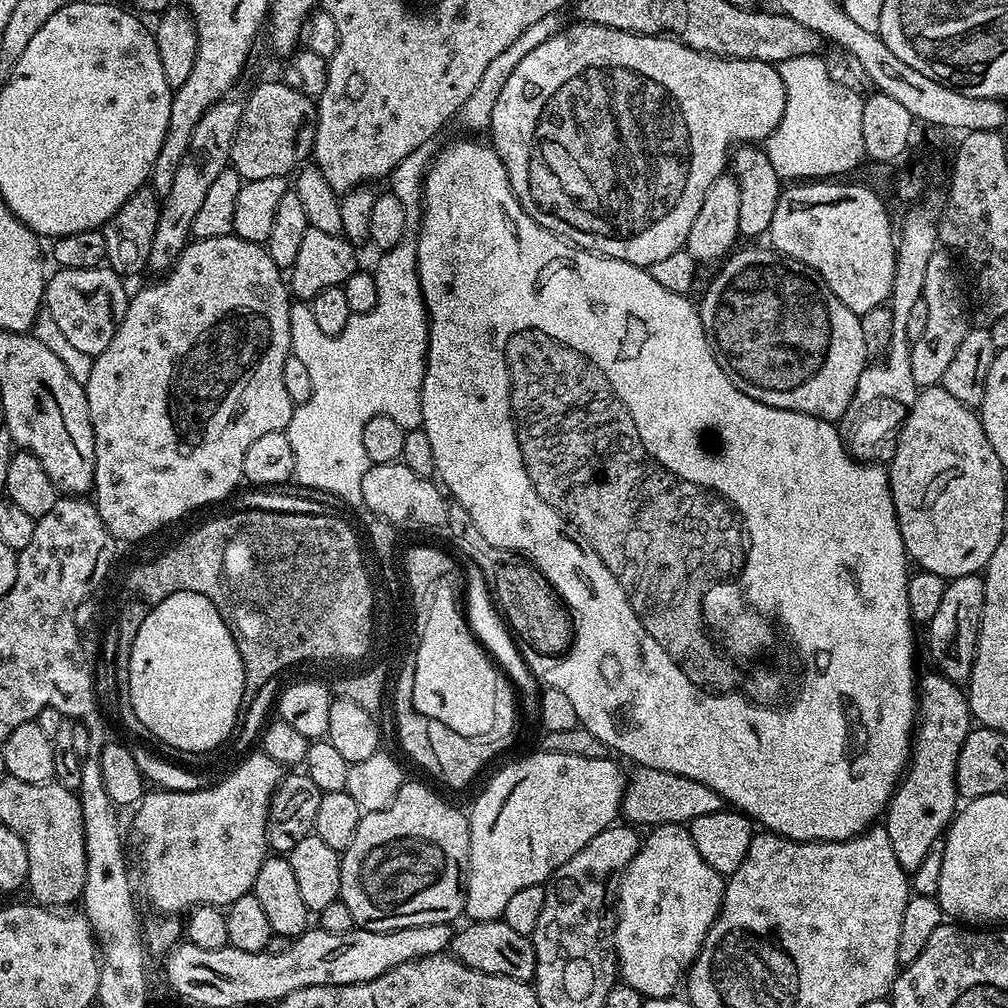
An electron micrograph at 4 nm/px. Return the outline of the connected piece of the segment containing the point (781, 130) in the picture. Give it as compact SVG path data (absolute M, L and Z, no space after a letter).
M823 55L790 58L778 64L784 89L788 95L786 110L766 141L766 159L772 164L777 176L788 182L800 182L805 178L840 178L843 172L856 168L865 159L862 138L862 110L865 97L859 96L852 88L839 84L828 73L828 64Z

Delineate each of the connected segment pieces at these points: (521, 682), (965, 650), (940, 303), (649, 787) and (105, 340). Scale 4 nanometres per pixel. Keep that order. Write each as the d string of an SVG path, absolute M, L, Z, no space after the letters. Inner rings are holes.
M467 561L464 566L464 609L465 616L468 617L468 626L472 629L473 635L480 641L484 650L492 656L497 667L515 686L521 696L523 705L525 702L526 705L535 707L540 693L538 687L536 688L536 684L538 685L537 677L534 672L531 672L522 656L523 651L519 648L508 626L504 623L499 609L496 608L495 601L492 599L490 591L488 591L484 572L472 561Z
M963 576L947 581L942 594L942 602L934 618L926 626L928 632L928 652L935 667L946 678L963 685L970 678L976 661L976 643L980 633L980 615L984 609L984 577Z
M938 250L926 265L922 298L926 302L926 328L923 337L911 343L910 354L910 372L919 389L937 387L943 381L946 369L970 327L968 302L951 259L953 257L947 251Z
M637 767L635 771L633 776L631 773L627 777L624 801L620 803L623 819L629 825L683 824L688 826L694 818L702 818L702 814L714 814L725 807L726 802L718 793L694 778L686 778L682 774L670 774L666 770L653 768Z
M107 266L90 270L62 268L47 277L44 289L44 304L50 318L54 318L58 330L82 354L95 358L110 346L116 326L128 308L129 293L124 293L125 281Z

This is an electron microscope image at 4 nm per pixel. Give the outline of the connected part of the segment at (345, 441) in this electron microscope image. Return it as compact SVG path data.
M401 242L396 247L387 249L381 256L384 257L381 258L380 265L374 268L378 302L374 310L353 314L346 322L346 330L342 330L342 334L334 337L322 334L307 303L296 302L290 307L291 355L297 356L302 361L302 366L306 366L312 387L312 397L306 403L293 407L286 429L290 450L294 450L296 459L294 480L297 485L327 492L337 501L345 500L348 504L361 503L360 486L354 482L354 476L352 480L352 471L361 467L360 431L366 426L366 422L375 416L389 416L405 430L419 429L424 423L420 387L424 384L430 321L420 290L416 249L411 243Z

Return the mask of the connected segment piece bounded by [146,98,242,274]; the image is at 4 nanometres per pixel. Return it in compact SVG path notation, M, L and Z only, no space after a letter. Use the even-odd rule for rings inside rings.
M232 99L217 100L212 107L204 111L200 116L200 123L196 125L196 129L188 139L188 150L174 174L170 190L163 197L160 217L148 247L146 264L149 269L153 268L154 271L160 272L156 274L167 273L180 257L184 247L190 243L194 214L198 214L198 209L202 207L202 201L206 199L206 193L210 191L214 178L218 178L218 174L222 174L229 167L232 143L240 125L242 111L241 101Z

